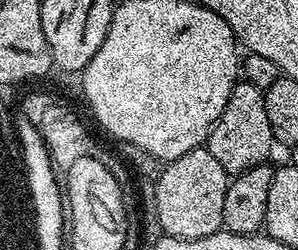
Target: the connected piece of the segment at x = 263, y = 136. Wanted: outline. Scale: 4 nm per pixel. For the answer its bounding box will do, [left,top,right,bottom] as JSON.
[206,81,274,177]

